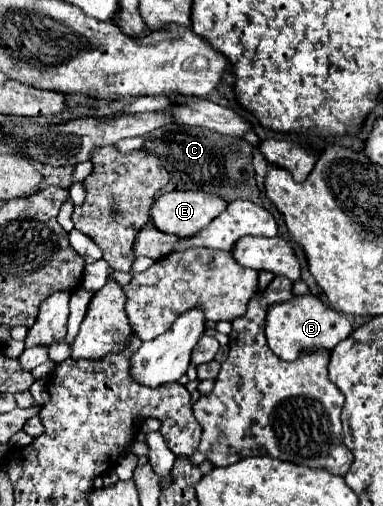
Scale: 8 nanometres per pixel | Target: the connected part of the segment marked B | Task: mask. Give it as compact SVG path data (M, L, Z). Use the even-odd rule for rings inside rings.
M300 295L292 297L286 303L272 305L266 317L266 337L268 347L284 361L296 361L300 353L312 353L316 349L332 351L340 341L344 341L352 331L350 321L344 313L338 313L326 307L314 295Z

